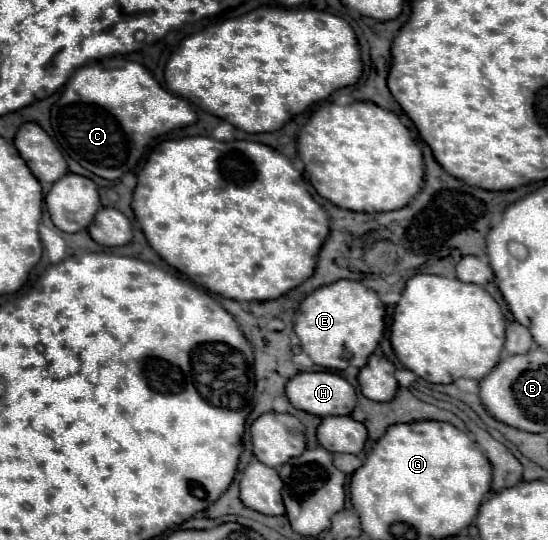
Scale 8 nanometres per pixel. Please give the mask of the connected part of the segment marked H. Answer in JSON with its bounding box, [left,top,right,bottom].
[286,371,356,417]

